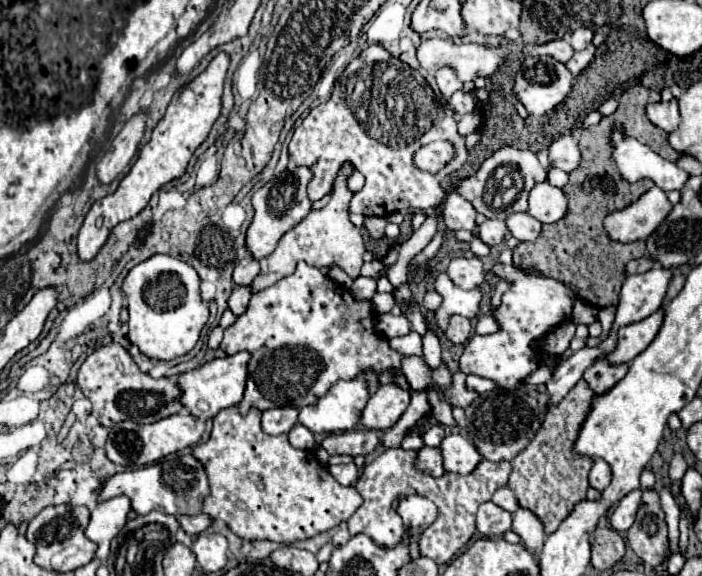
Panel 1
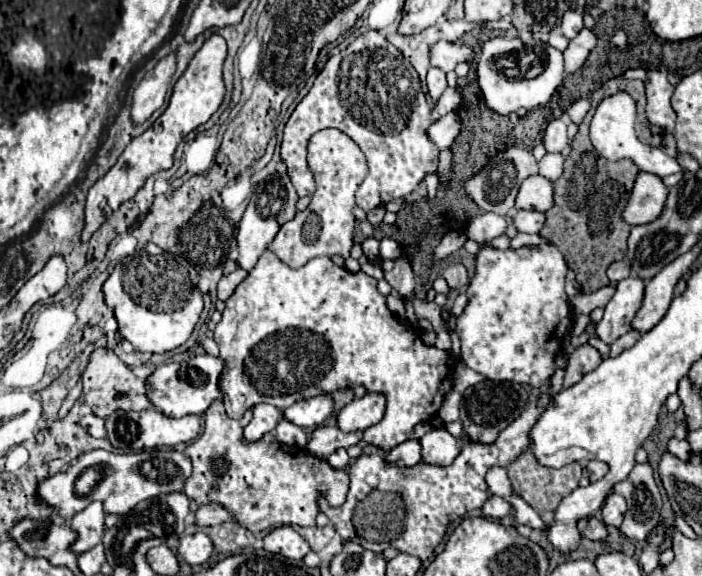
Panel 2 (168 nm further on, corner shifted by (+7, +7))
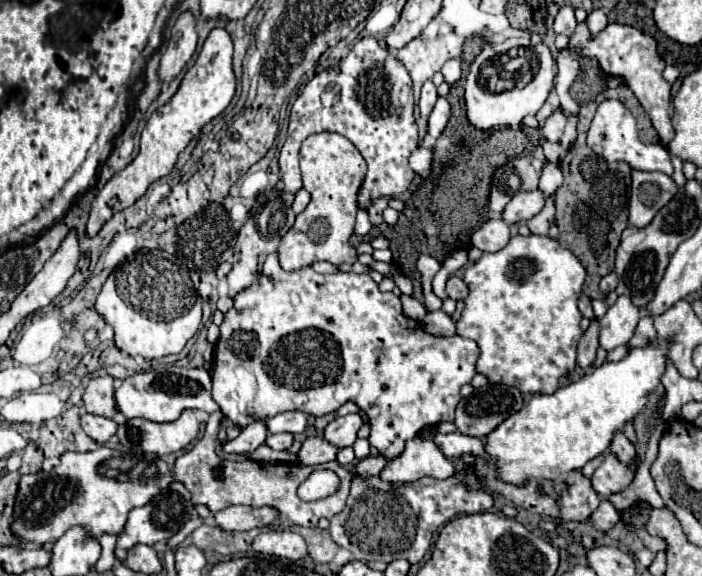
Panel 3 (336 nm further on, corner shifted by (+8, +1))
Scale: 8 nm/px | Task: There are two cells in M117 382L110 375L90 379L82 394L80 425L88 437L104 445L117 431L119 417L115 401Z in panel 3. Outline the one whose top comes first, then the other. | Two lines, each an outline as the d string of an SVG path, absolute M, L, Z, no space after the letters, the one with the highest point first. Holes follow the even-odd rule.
M100 375L90 379L82 394L82 411L116 420L119 417L115 401L117 382L110 375Z
M82 411L80 425L88 437L104 445L117 431L118 421Z

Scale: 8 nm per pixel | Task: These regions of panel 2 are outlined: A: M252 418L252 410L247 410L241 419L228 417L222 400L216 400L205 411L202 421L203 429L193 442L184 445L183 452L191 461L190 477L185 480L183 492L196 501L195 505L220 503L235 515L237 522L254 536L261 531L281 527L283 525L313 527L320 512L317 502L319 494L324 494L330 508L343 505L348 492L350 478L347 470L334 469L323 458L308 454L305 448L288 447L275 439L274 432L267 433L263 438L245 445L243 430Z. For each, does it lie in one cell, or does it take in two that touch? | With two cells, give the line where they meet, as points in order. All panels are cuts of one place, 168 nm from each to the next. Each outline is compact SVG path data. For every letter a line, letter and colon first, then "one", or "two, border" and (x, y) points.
A: one

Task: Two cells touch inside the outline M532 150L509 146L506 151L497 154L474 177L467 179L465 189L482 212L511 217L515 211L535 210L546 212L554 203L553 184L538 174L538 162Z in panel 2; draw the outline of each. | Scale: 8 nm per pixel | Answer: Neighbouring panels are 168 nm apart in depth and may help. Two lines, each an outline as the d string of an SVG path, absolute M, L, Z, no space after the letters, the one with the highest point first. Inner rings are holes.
M509 146L506 151L492 157L477 175L467 179L465 183L467 194L477 203L482 212L496 213L507 218L514 214L515 201L521 183L527 177L538 174L538 162L531 151L522 147Z
M540 174L527 177L521 183L515 201L515 211L535 210L546 212L554 203L553 184Z

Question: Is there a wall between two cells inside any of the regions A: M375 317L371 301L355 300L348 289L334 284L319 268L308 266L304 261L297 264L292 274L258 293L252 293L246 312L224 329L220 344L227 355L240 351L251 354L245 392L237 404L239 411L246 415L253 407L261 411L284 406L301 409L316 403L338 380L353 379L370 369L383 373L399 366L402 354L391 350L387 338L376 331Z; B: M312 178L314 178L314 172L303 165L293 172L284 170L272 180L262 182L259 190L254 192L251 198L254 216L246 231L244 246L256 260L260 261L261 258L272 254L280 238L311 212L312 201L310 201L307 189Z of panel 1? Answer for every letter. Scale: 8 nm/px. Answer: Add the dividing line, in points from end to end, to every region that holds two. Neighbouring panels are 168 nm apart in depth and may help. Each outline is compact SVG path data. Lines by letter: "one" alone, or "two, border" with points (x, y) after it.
A: one
B: one

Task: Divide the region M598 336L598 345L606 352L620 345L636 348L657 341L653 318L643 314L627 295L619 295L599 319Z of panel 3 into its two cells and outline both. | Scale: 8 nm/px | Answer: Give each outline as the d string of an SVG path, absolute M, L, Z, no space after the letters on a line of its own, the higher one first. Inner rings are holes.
M619 295L605 315L599 319L599 346L612 352L620 345L627 346L643 312L636 307L630 297Z
M643 314L639 319L638 325L635 329L634 336L631 337L627 343L627 347L636 348L640 346L649 345L657 341L657 331L653 327L653 318Z

